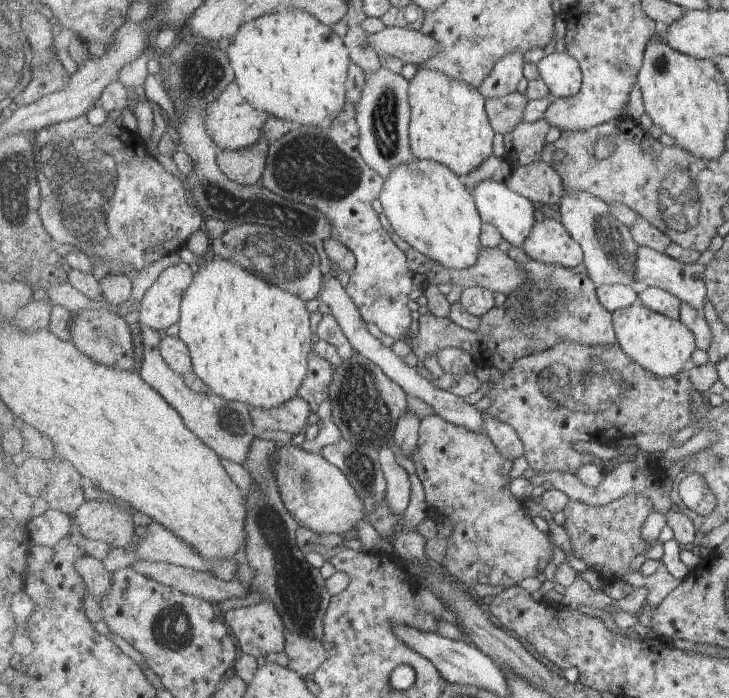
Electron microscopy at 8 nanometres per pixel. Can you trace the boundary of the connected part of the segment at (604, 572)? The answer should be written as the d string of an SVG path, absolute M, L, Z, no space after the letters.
M641 493L628 494L611 504L598 507L591 507L590 504L571 501L563 510L566 518L563 528L568 535L575 557L583 560L591 570L595 570L603 581L620 581L632 571L631 560L635 560L639 554L645 554L649 550L649 546L642 535L642 528L648 516L654 510L655 502L653 498L649 498L649 496L642 495Z

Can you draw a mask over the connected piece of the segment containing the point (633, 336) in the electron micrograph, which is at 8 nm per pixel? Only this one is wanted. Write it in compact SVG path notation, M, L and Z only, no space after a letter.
M640 300L629 308L613 313L618 343L630 357L649 372L660 377L672 377L691 365L692 356L698 344L695 333L681 319L673 320L655 312Z

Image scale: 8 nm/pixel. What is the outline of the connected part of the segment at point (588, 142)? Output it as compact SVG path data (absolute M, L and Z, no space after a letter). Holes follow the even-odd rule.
M621 116L586 131L562 131L557 141L546 144L540 161L553 166L563 177L563 191L568 195L585 191L609 204L625 204L663 232L673 234L673 242L697 251L697 240L701 240L701 220L705 220L701 184L697 184L697 176L693 176L698 172L694 166L699 157L681 145L661 144L640 126L638 120ZM605 136L613 136L616 140L616 151L606 159L599 159L596 154L591 156L589 152L593 152L596 139ZM559 149L564 157L556 163L555 154Z

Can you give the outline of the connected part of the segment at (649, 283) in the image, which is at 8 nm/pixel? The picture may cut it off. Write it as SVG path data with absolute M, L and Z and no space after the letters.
M640 246L637 255L637 280L638 285L643 287L659 287L667 292L674 294L680 298L682 302L689 303L698 311L703 310L706 305L707 286L703 280L705 274L705 265L693 263L690 265L683 264L681 261L675 260L667 253L659 252L648 246Z

